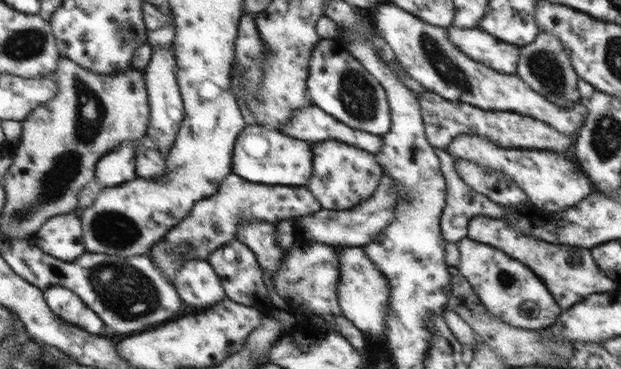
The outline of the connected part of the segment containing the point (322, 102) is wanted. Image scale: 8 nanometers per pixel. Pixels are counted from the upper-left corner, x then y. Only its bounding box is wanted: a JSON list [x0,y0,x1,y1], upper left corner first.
[307,38,391,135]

